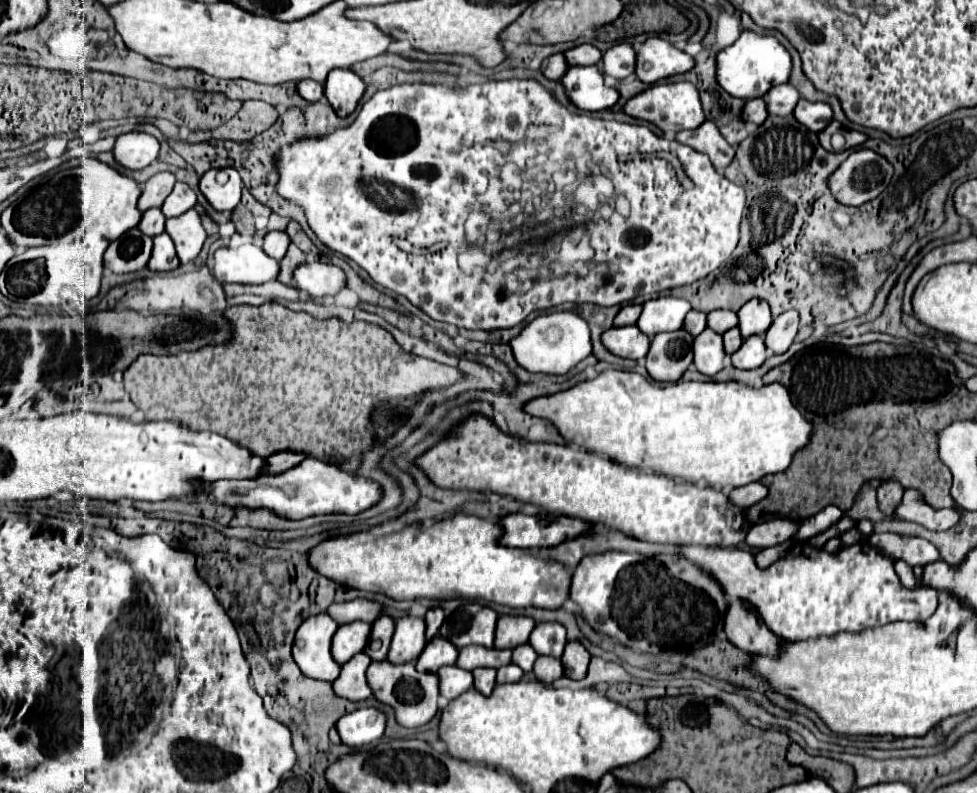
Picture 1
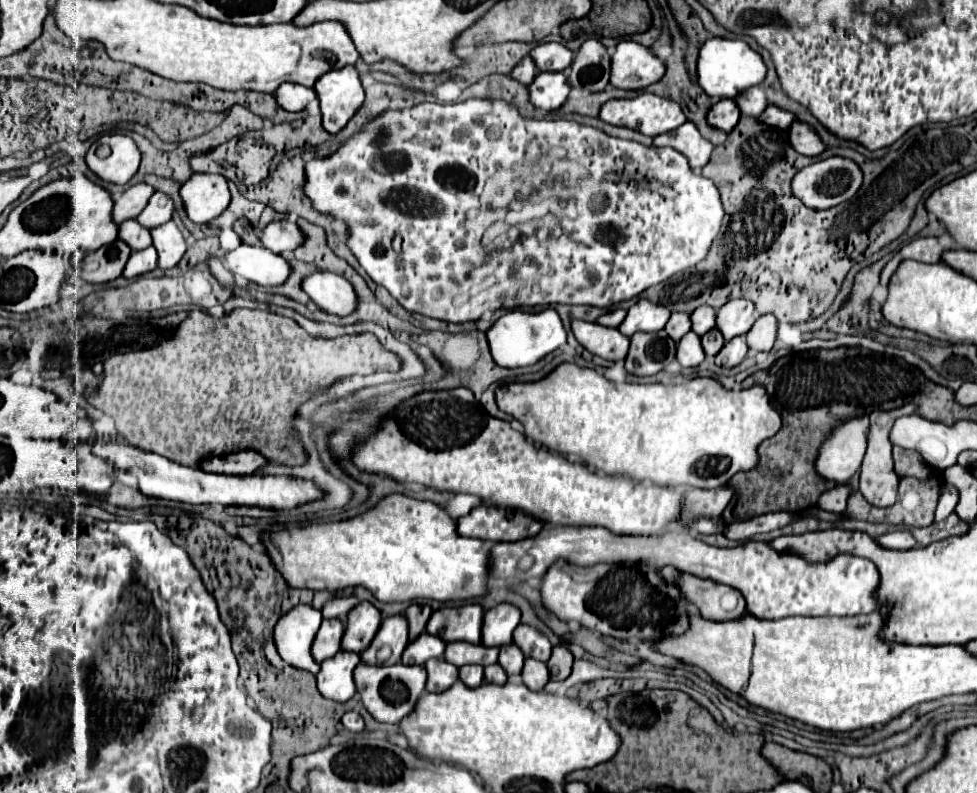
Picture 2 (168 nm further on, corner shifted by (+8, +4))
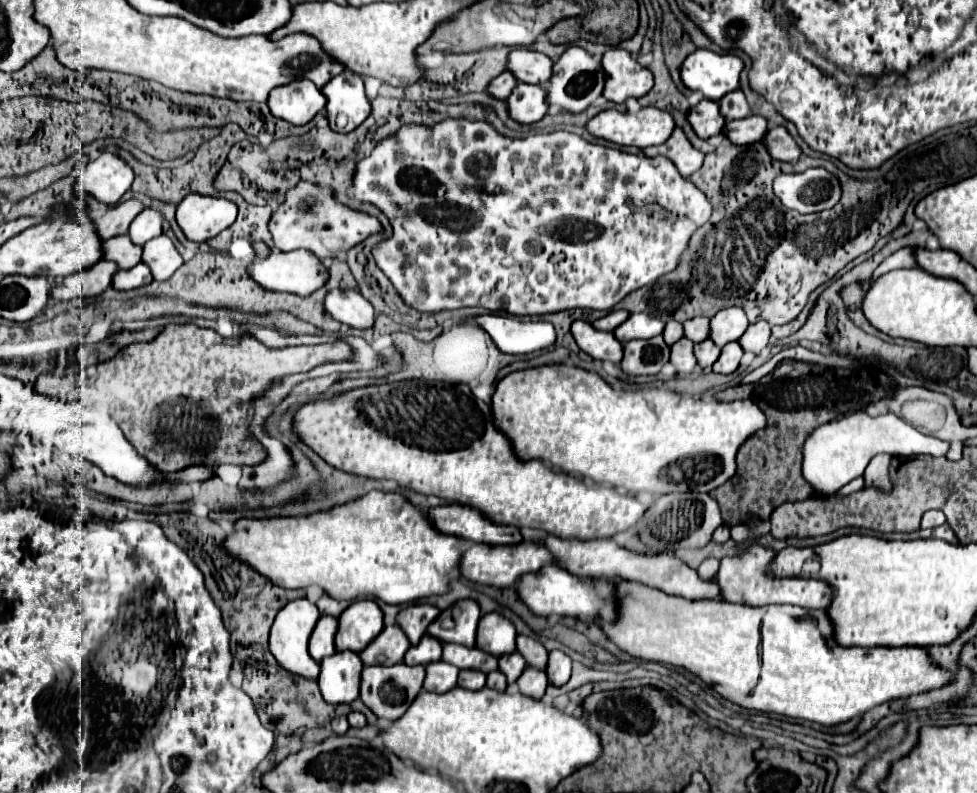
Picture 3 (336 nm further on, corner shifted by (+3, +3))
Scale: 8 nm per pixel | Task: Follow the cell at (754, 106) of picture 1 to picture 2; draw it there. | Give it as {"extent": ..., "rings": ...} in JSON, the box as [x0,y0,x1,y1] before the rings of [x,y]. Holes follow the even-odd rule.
{"extent":[707,99,741,133],"rings":[[[721,99],[707,113],[709,125],[713,125],[717,129],[723,129],[727,133],[739,123],[739,117],[741,117],[741,111],[739,111],[735,99]]]}

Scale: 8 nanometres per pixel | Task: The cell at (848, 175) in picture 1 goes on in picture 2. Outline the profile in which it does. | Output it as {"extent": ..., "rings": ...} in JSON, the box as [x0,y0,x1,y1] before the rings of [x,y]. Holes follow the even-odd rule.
{"extent":[793,155,863,209],"rings":[[[839,155],[817,161],[817,163],[805,167],[805,169],[801,169],[793,177],[793,193],[795,193],[795,197],[799,197],[811,209],[835,207],[835,205],[851,199],[859,191],[861,185],[863,185],[863,171],[859,169],[859,165],[853,159],[839,157]]]}

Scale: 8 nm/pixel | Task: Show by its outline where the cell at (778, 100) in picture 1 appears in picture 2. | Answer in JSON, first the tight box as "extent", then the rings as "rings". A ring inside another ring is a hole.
{"extent":[735,85,769,117],"rings":[[[759,85],[743,91],[735,101],[737,101],[741,113],[751,115],[751,117],[759,117],[759,113],[763,113],[763,109],[767,109],[767,105],[769,105],[769,101],[765,97],[765,89]]]}

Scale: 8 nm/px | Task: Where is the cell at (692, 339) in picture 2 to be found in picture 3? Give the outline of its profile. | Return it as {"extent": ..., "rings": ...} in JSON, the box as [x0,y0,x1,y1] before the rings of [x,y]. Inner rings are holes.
{"extent":[670,338,696,376],"rings":[[[680,338],[680,342],[676,342],[676,344],[670,346],[670,362],[676,368],[676,374],[688,376],[694,370],[696,358],[694,358],[692,348],[694,348],[694,344],[688,342],[686,338]]]}

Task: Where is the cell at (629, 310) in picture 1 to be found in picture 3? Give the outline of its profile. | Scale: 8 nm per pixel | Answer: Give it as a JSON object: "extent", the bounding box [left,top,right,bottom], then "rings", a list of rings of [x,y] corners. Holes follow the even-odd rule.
{"extent":[592,310,630,332],"rings":[[[614,310],[614,312],[610,312],[610,314],[602,316],[602,318],[598,318],[596,322],[592,322],[592,326],[594,326],[596,330],[612,332],[612,330],[618,328],[618,326],[628,318],[628,316],[630,316],[630,314],[628,314],[626,310]]]}

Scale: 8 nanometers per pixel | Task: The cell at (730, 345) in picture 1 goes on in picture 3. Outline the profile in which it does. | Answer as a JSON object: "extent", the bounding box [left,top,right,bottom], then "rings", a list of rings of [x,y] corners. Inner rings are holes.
{"extent":[694,340,720,368],"rings":[[[704,340],[700,344],[694,344],[694,354],[700,368],[710,368],[720,356],[720,348],[716,348],[710,340]]]}

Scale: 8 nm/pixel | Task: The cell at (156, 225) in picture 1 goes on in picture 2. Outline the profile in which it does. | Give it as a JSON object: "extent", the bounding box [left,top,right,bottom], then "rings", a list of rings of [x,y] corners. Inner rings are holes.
{"extent":[119,219,151,251],"rings":[[[137,219],[131,221],[123,221],[119,225],[119,239],[123,239],[133,251],[145,249],[147,245],[151,245],[151,231],[143,229],[143,225],[139,225]]]}

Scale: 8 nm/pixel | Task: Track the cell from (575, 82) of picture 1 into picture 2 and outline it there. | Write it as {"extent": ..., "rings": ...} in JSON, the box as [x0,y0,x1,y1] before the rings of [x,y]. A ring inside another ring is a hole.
{"extent":[529,71,571,111],"rings":[[[563,71],[539,73],[535,81],[529,85],[531,103],[545,111],[557,111],[563,107],[571,93],[571,85],[567,85],[567,75]]]}

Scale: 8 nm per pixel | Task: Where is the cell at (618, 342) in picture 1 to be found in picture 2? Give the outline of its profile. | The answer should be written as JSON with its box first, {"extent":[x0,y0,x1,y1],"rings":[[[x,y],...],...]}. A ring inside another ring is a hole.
{"extent":[573,321,631,361],"rings":[[[573,321],[573,333],[577,341],[593,355],[599,355],[609,361],[621,361],[627,357],[631,339],[623,335],[619,329],[603,327],[599,323]]]}

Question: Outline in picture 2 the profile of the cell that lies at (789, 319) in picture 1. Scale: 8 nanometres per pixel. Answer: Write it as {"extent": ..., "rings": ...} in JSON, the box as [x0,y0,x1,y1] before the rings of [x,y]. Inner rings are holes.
{"extent":[747,313,777,351],"rings":[[[773,313],[763,315],[755,321],[751,331],[747,333],[747,345],[753,351],[771,351],[777,339],[777,317]]]}

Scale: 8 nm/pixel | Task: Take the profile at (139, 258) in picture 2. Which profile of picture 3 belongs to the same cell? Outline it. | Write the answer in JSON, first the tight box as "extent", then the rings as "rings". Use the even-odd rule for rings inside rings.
{"extent":[112,262,152,290],"rings":[[[142,262],[130,270],[118,270],[112,278],[112,288],[114,290],[134,290],[140,286],[146,286],[148,282],[152,282],[152,274],[148,270],[148,266],[144,266]]]}

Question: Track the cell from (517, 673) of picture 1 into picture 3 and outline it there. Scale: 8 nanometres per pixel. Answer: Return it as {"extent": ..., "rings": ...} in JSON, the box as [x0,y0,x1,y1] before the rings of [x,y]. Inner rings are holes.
{"extent":[486,672,506,692],"rings":[[[490,672],[488,678],[486,678],[486,686],[492,688],[492,690],[498,690],[498,692],[504,692],[506,690],[506,678],[502,672]]]}

